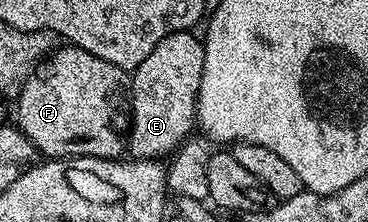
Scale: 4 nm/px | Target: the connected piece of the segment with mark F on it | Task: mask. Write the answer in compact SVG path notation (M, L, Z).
M59 46L34 69L34 73L24 82L22 93L16 97L17 127L21 128L35 149L46 158L99 156L112 160L121 157L124 144L123 141L122 144L118 141L118 132L114 129L114 100L121 98L125 88L127 91L127 69L112 62L104 62L104 58L96 58L96 54L88 54L88 50L83 48Z

